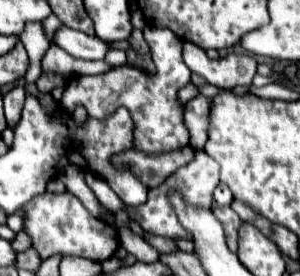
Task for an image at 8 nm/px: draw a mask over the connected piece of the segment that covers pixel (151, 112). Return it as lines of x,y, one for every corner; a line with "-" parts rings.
145,26
143,30
147,44
151,46
153,62
157,72
143,74
137,68
113,68
105,74
97,76
77,76
71,78
65,86
65,94
61,100
61,108
71,112
77,104
87,108
89,116
107,118
119,106
125,106
133,114
135,122
135,150
143,150
147,154
159,150
179,150
179,146
189,144
189,132
183,124
183,106
177,100
177,92
191,82
191,72
183,66
181,48
183,40
171,34
171,30
159,30
155,26

